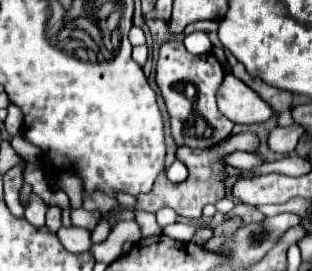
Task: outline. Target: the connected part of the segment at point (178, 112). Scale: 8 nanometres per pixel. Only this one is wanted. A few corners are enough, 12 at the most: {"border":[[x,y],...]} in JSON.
{"border":[[182,41],[160,47],[156,83],[176,145],[232,133],[216,105],[224,69]]}

